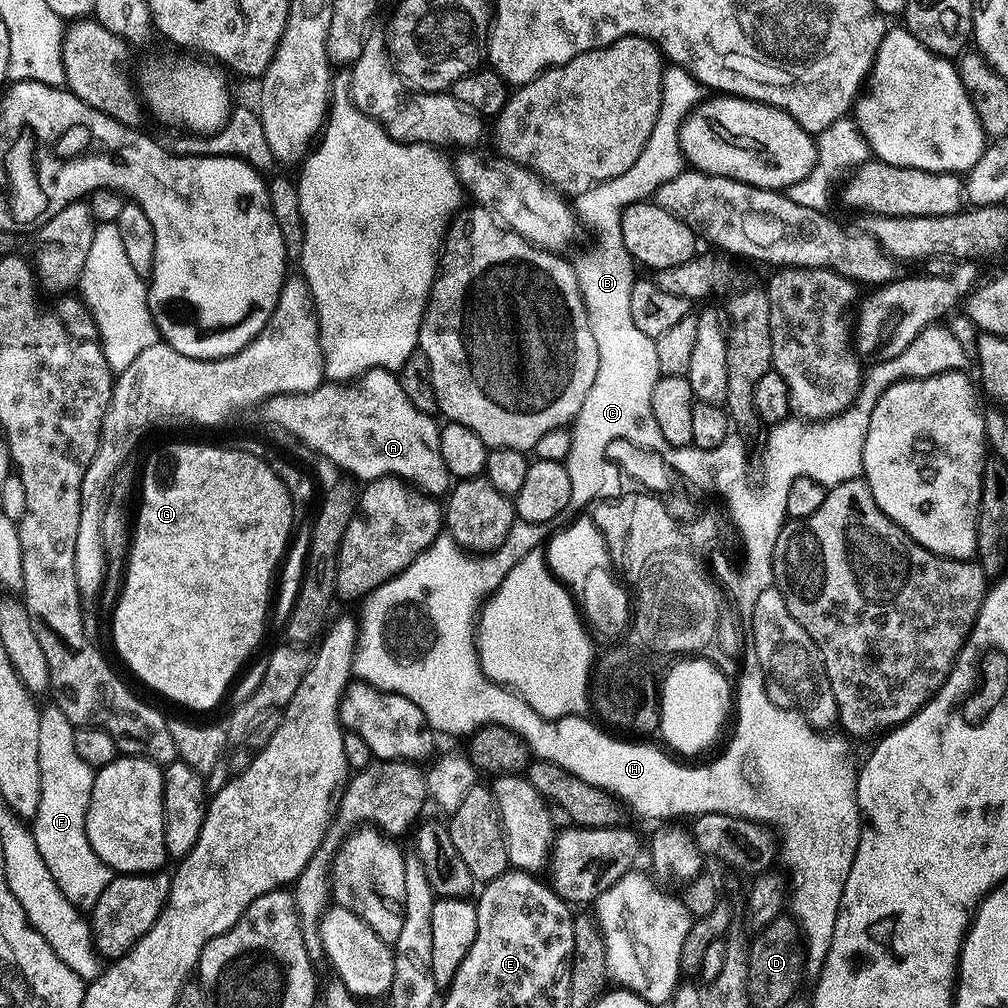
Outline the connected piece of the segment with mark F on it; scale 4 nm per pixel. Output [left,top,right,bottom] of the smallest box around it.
[30,706,114,898]

